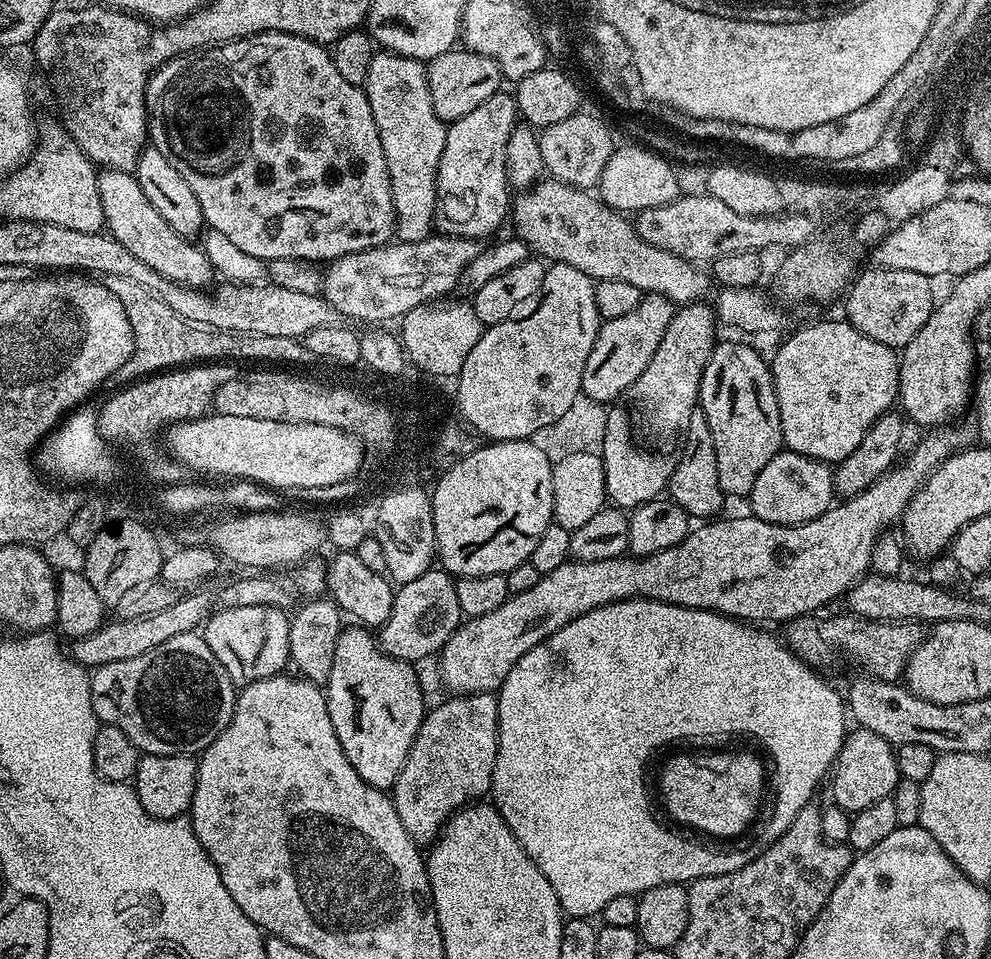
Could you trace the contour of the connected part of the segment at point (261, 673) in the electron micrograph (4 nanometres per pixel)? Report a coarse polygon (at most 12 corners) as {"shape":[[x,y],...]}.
{"shape":[[221,607],[202,635],[237,685],[289,667],[290,616]]}

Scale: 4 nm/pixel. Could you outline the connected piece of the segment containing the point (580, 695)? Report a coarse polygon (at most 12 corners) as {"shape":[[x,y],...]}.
{"shape":[[623,600],[500,684],[491,803],[568,918],[742,870],[655,748],[745,732],[774,841],[844,745],[783,639]]}

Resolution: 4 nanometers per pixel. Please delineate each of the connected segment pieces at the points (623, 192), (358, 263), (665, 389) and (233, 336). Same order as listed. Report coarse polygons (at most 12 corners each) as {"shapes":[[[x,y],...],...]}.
{"shapes":[[[617,147],[598,195],[615,212],[666,206],[682,192],[665,157]],[[433,234],[346,254],[322,295],[341,317],[396,322],[439,301],[479,240]],[[711,303],[674,314],[607,409],[608,500],[657,499],[718,343]],[[107,277],[134,334],[119,370],[305,359],[303,343],[239,335],[180,317],[156,293]]]}

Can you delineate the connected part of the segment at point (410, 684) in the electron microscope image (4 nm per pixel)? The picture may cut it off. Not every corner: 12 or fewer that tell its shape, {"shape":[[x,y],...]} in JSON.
{"shape":[[345,627],[326,685],[354,770],[391,789],[425,718],[411,663]]}

